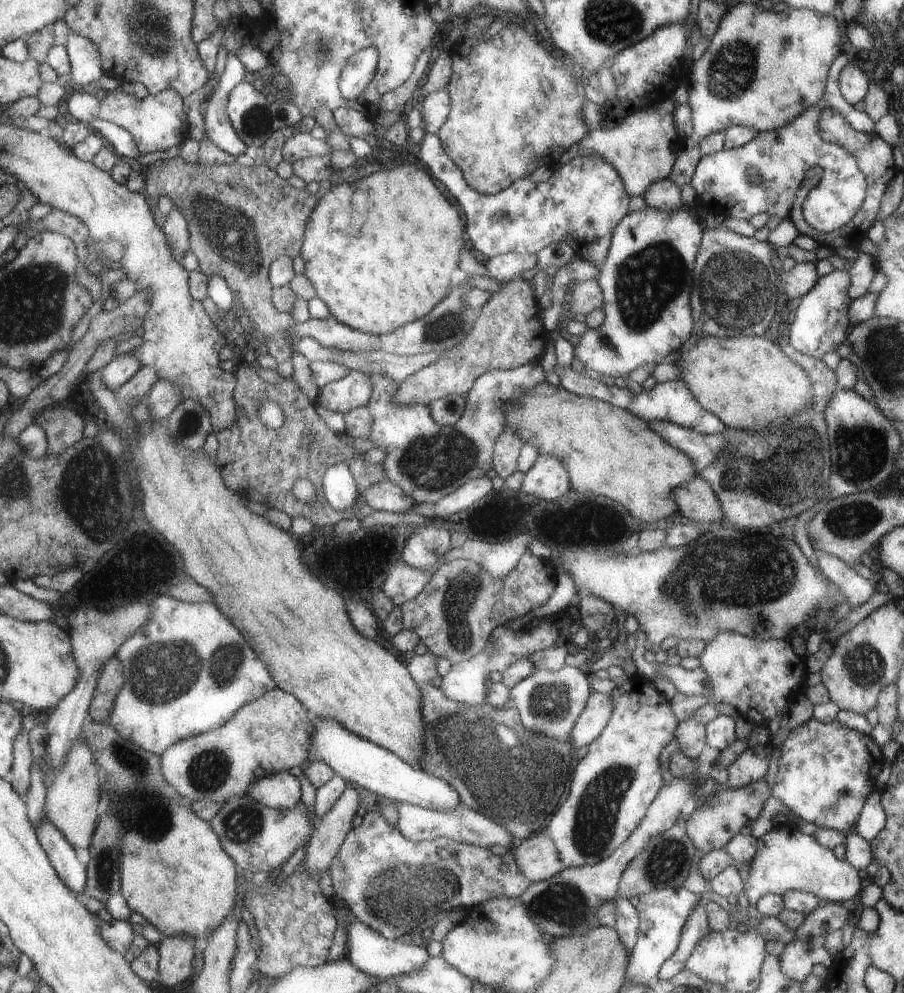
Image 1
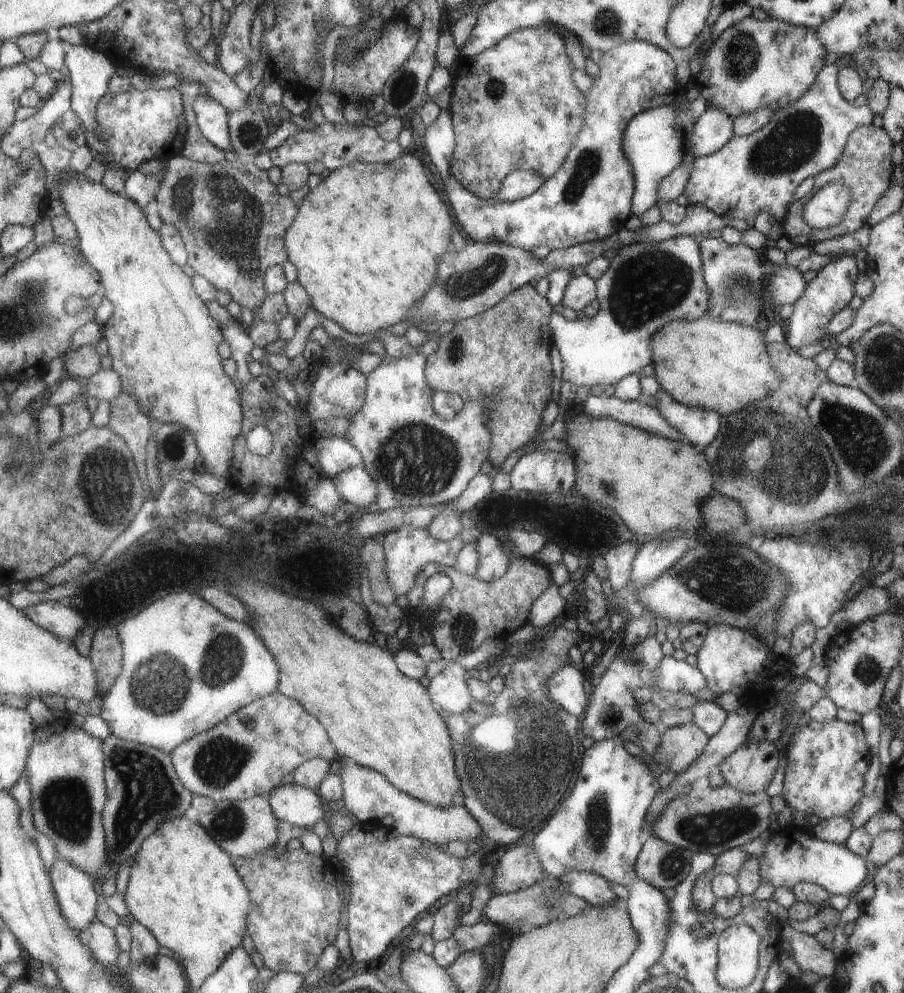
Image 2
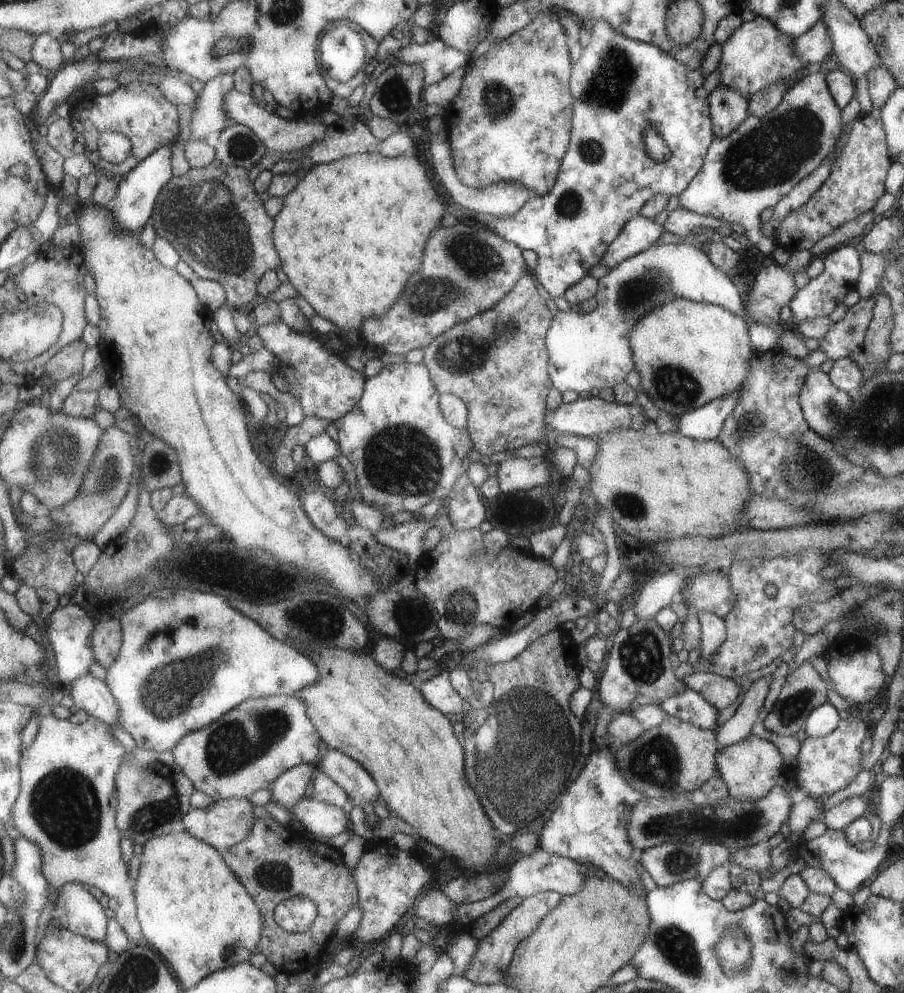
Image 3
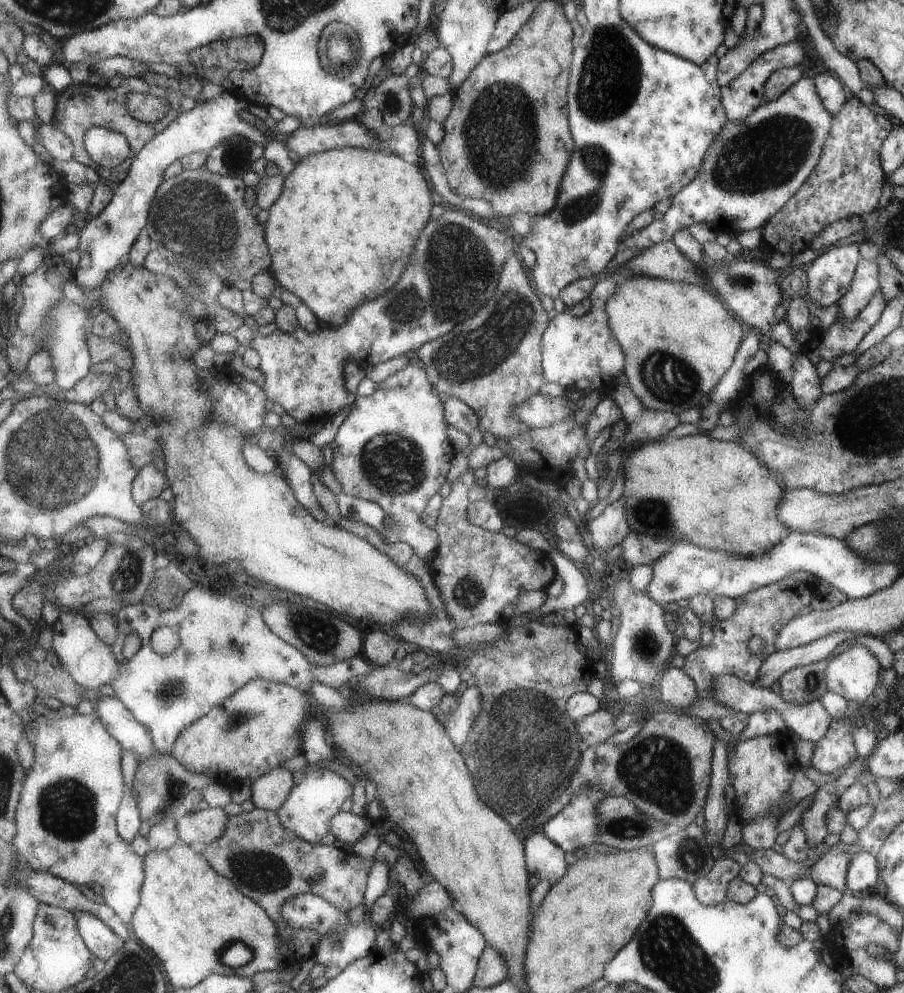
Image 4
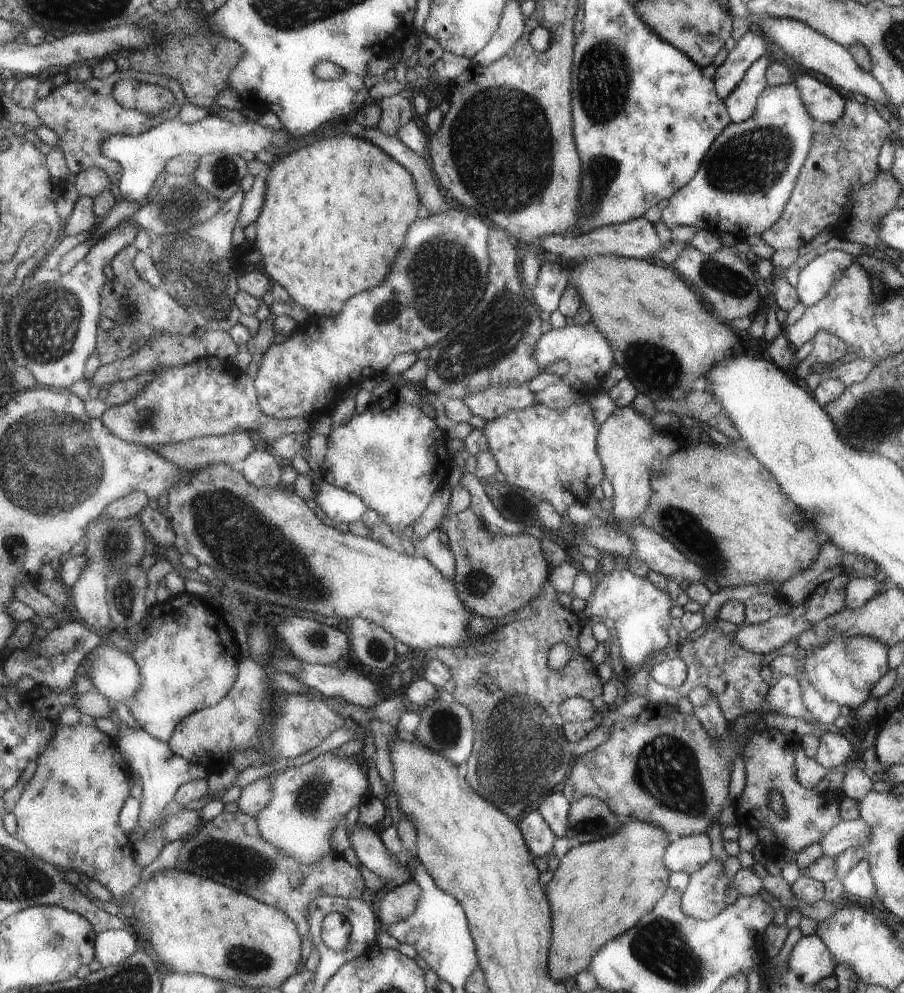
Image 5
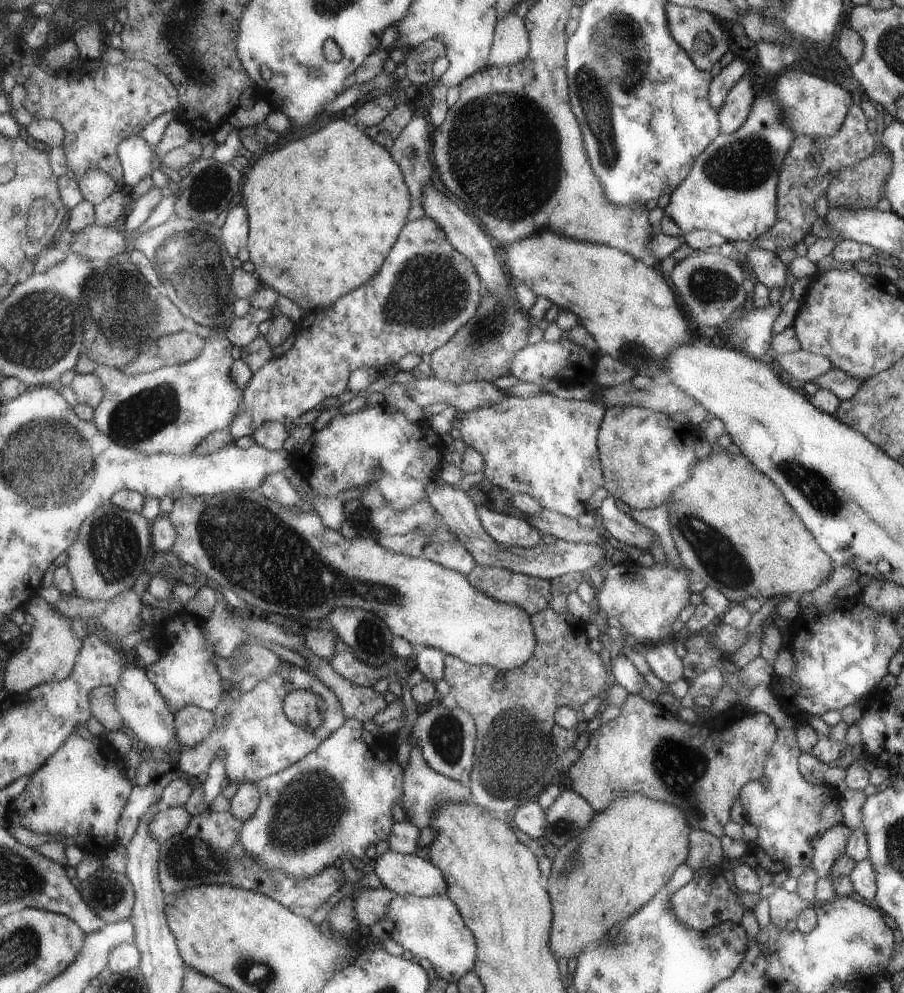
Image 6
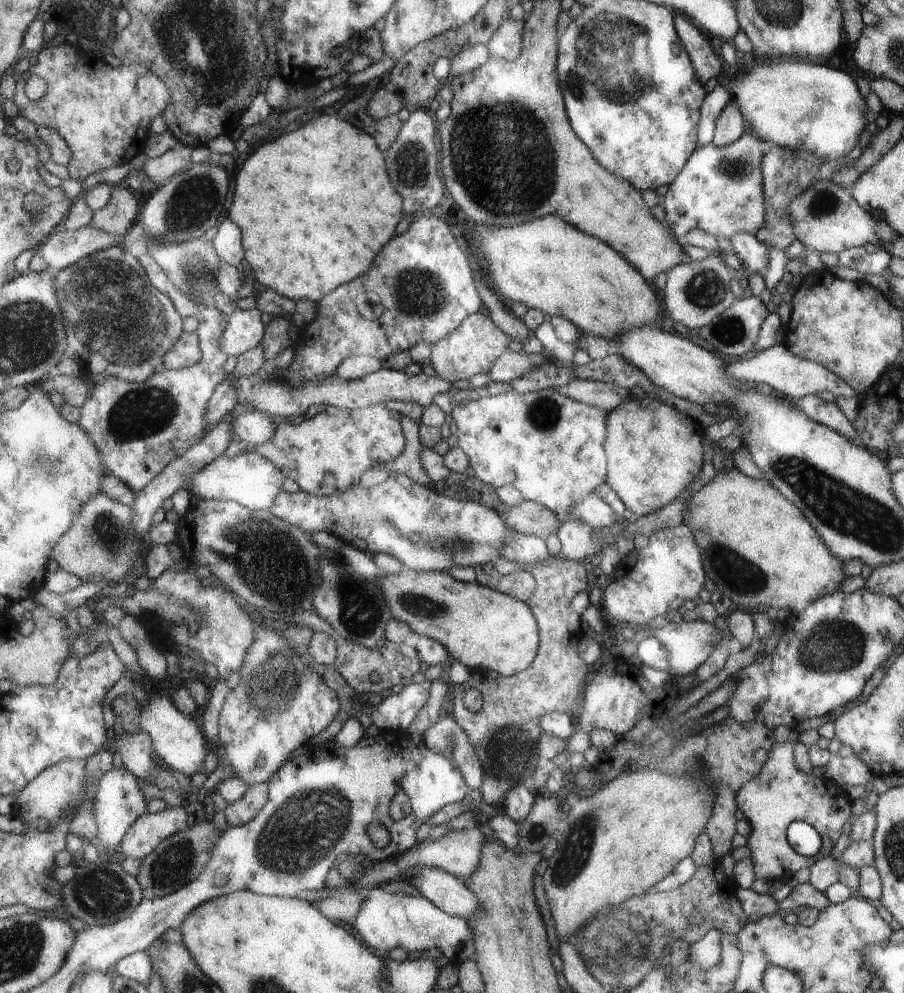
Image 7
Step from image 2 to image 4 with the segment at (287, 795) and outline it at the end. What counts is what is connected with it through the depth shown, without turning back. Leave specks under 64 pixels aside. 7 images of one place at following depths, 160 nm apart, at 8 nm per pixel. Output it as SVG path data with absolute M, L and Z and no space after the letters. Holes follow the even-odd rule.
M339 811L332 818L330 834L335 837L337 843L346 846L363 838L370 826L371 823L365 815L357 816L350 811Z

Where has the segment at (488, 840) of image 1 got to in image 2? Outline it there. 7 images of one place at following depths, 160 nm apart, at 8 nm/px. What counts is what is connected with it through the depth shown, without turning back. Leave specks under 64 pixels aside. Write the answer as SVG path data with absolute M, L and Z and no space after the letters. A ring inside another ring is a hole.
M339 757L339 776L343 780L343 811L355 822L377 824L385 816L394 818L392 829L401 835L419 838L437 844L447 844L452 840L476 841L483 835L481 824L461 804L449 808L435 808L425 804L423 800L413 798L401 790L397 790L383 774L374 769L353 763L347 758Z

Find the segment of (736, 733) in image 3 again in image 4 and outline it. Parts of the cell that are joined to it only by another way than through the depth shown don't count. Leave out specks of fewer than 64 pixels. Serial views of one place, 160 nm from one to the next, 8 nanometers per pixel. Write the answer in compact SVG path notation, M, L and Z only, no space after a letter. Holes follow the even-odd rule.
M847 631L834 633L793 648L776 650L763 659L752 685L769 689L784 672L824 659L835 646L854 634Z

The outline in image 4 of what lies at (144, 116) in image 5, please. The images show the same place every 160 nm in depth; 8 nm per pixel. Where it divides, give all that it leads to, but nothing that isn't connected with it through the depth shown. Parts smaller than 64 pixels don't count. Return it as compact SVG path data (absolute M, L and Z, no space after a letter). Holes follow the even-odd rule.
M129 77L122 80L120 86L116 88L109 88L107 85L100 87L98 85L92 85L87 82L77 83L71 85L67 90L61 91L56 94L57 103L55 108L55 116L53 116L53 123L61 131L64 132L73 141L75 147L75 160L86 164L87 166L97 169L97 172L103 178L112 180L113 182L123 182L128 175L131 168L132 160L127 160L115 168L107 168L100 165L93 157L87 152L84 147L84 137L86 132L93 127L105 127L116 131L121 131L130 142L132 146L132 152L136 153L140 151L146 144L149 144L151 140L159 136L170 124L179 116L182 115L181 108L181 96L180 91L175 91L170 87L159 87L152 84L147 84L143 77ZM130 92L145 93L146 95L155 94L155 96L163 96L163 99L167 99L170 102L171 110L169 114L166 114L161 120L154 123L148 123L138 118L135 118L130 110L127 108L126 102Z

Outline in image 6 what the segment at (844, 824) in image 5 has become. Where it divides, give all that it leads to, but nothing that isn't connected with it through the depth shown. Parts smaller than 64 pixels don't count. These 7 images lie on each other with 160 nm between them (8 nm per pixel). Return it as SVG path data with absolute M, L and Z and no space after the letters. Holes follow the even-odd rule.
M841 822L829 827L821 836L814 840L810 865L815 871L817 879L828 876L829 869L835 859L844 853L844 846L850 832Z

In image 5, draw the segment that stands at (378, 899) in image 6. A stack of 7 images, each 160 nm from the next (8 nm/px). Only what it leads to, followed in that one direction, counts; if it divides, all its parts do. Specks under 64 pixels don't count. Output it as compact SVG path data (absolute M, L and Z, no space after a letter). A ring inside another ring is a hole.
M413 879L389 888L389 892L385 895L376 913L382 929L387 930L393 924L411 916L416 911L421 891L421 886Z

